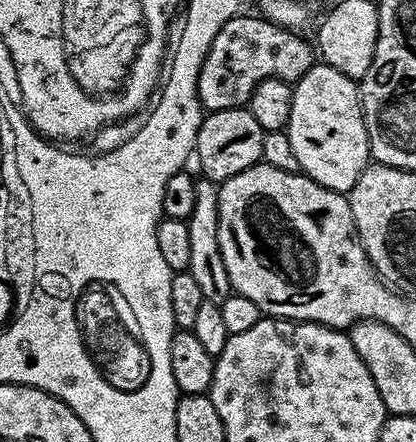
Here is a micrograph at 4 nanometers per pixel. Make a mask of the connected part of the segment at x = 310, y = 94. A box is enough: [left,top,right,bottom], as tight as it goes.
[287,63,370,194]

